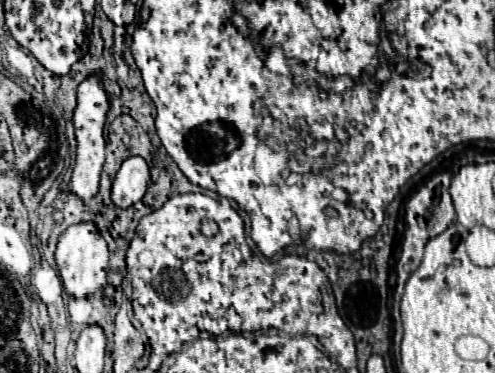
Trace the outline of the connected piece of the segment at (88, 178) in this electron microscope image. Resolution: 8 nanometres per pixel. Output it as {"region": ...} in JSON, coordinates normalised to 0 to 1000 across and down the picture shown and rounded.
{"region":[[[194,198],[174,204],[158,225],[158,284],[149,295],[149,349],[154,349],[154,375],[158,375],[158,402],[154,402],[154,440],[141,483],[141,509],[162,525],[162,531],[186,531],[198,515],[198,488],[202,488],[202,461],[210,440],[210,332],[214,332],[214,306],[222,295],[218,252],[206,236],[206,220]]]}

